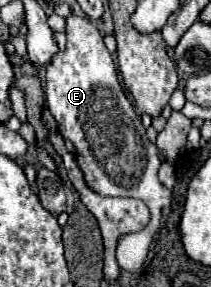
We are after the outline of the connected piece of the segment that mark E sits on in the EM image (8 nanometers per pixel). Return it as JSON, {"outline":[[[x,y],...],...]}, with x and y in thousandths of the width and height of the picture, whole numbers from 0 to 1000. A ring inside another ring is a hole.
{"outline":[[[308,63],[318,160],[280,174],[223,223],[213,321],[223,383],[261,411],[280,460],[355,509],[355,557],[403,613],[403,634],[469,683],[649,690],[706,711],[716,774],[640,808],[573,822],[555,850],[555,913],[573,941],[659,941],[697,899],[706,850],[763,774],[763,725],[810,711],[810,662],[744,627],[744,592],[773,571],[763,523],[697,481],[697,446],[640,397],[592,334],[536,202],[488,153],[488,125],[422,63]],[[668,592],[668,606],[659,606]]]}

